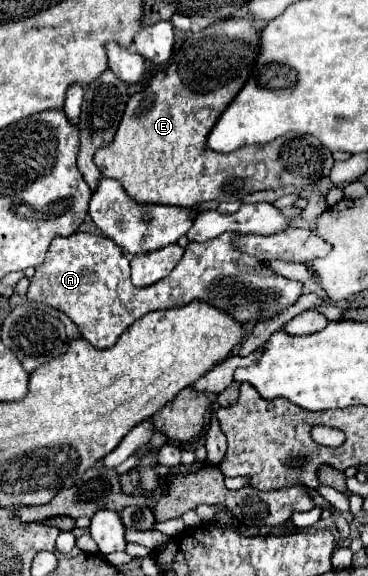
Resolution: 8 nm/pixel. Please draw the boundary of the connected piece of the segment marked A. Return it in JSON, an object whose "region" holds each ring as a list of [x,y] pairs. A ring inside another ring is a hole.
{"region":[[[226,231],[216,239],[204,243],[188,243],[180,263],[172,273],[152,287],[134,287],[130,283],[130,263],[118,245],[106,241],[102,235],[74,233],[72,237],[54,237],[46,253],[46,261],[36,267],[30,279],[28,299],[66,313],[96,349],[110,349],[120,333],[136,319],[150,311],[182,307],[188,301],[204,301],[222,313],[228,313],[242,325],[254,321],[268,321],[294,305],[302,295],[300,281],[286,281],[286,287],[274,289],[276,283],[266,279],[280,279],[272,269],[264,267],[252,255],[234,247],[236,233]]]}

